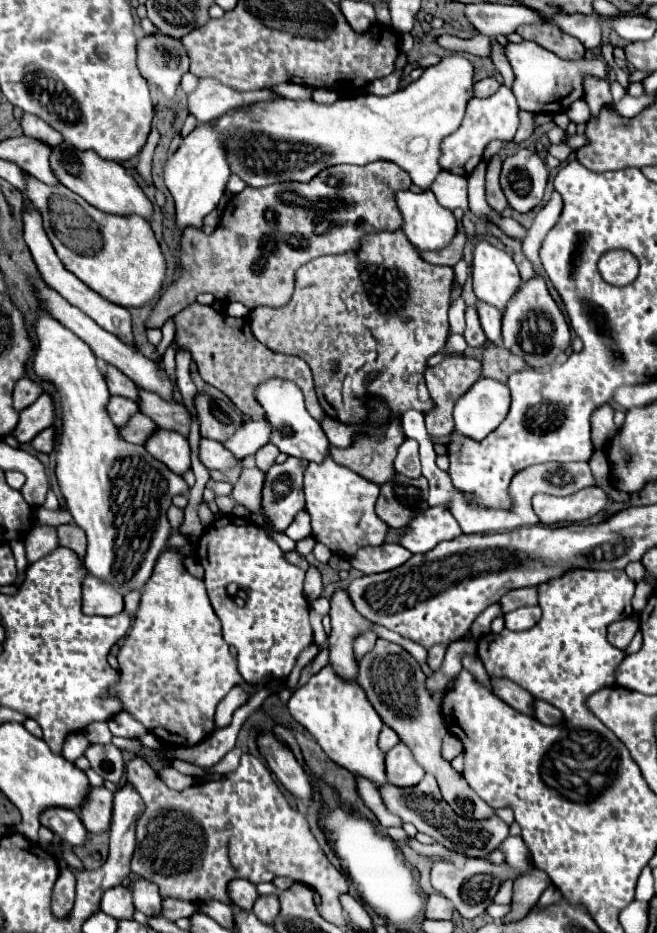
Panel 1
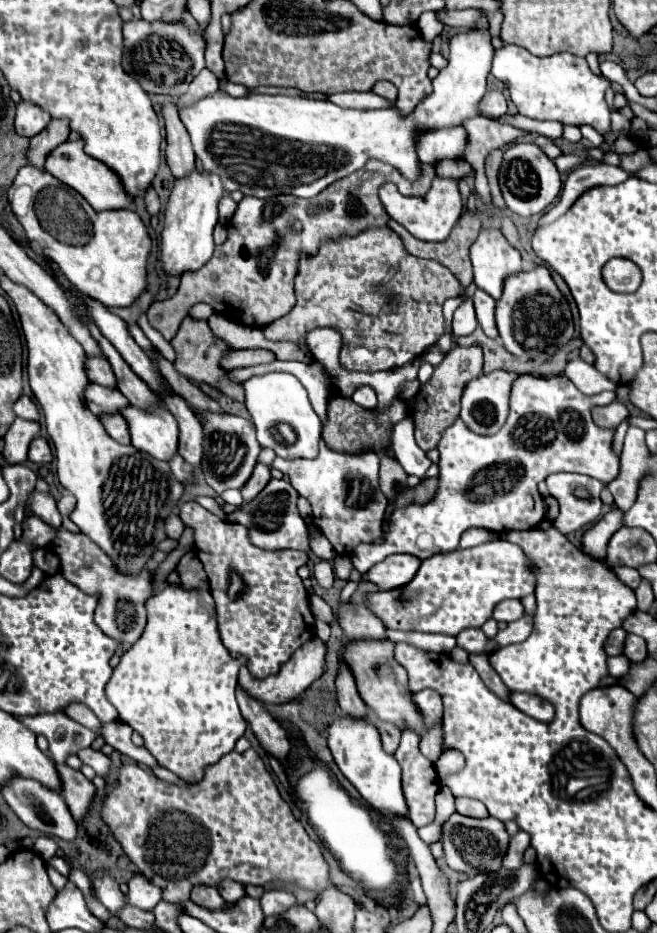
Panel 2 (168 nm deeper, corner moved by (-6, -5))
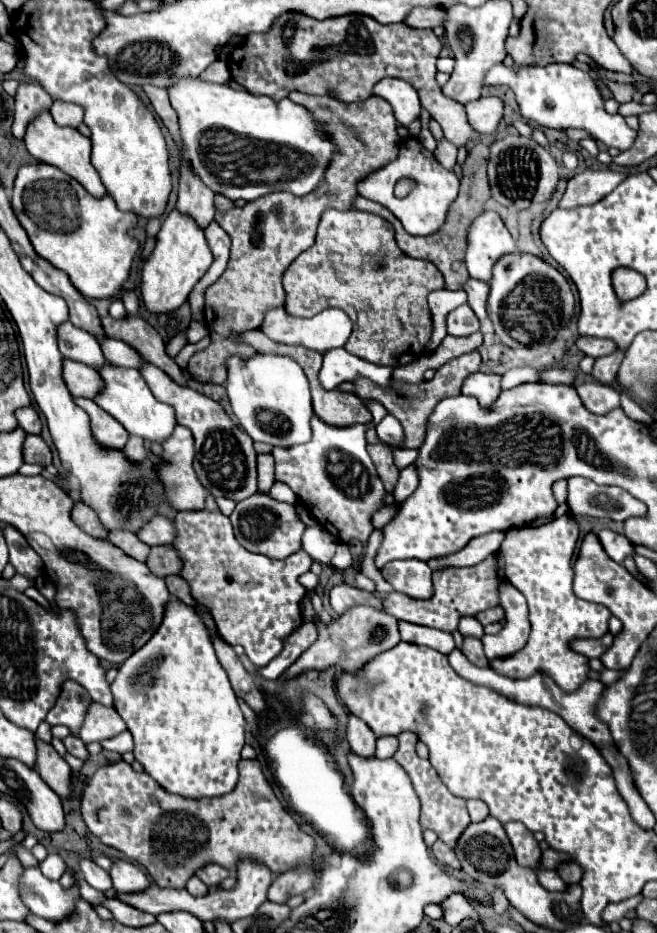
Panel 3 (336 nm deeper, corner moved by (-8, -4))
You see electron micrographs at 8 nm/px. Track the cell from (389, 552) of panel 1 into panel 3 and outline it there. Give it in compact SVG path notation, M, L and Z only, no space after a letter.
M390 561L382 569L382 577L394 587L394 591L408 597L428 599L432 595L432 569L424 561Z

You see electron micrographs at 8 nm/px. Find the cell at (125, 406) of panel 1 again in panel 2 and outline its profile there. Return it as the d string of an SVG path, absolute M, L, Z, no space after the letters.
M90 382L86 386L86 404L92 414L102 416L102 414L118 412L124 404L128 404L128 400L116 388L106 388L106 386Z

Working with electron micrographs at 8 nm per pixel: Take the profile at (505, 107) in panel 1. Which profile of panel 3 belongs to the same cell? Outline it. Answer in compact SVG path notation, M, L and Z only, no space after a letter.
M386 77L376 83L374 95L380 95L386 101L390 101L390 105L394 107L394 115L402 125L410 125L410 123L418 121L422 105L418 101L416 89L412 85L408 85L406 81Z

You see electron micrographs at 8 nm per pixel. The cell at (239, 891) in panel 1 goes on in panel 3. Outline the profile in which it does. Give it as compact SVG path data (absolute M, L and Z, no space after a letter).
M206 865L200 869L200 873L196 873L196 877L200 877L210 889L216 889L226 877L230 877L230 873L220 865Z

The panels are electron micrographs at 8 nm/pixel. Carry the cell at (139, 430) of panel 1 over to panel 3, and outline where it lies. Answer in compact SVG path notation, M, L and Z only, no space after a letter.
M76 399L76 405L80 405L90 415L92 433L100 445L112 447L112 449L122 449L126 445L128 433L112 415L104 413L104 409L100 409L90 399Z

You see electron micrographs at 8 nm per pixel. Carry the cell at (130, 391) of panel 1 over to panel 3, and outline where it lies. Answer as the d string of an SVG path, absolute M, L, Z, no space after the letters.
M66 321L58 329L58 345L60 345L60 353L66 359L84 363L92 369L102 369L106 363L104 353L100 349L100 343L96 341L96 337L92 337L84 329L74 327L70 321Z

